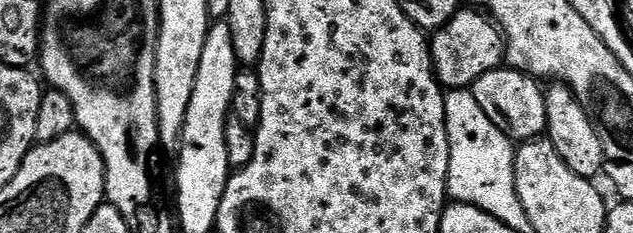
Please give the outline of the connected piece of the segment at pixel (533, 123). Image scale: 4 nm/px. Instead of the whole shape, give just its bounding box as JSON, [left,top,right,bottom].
[469,67,547,143]

